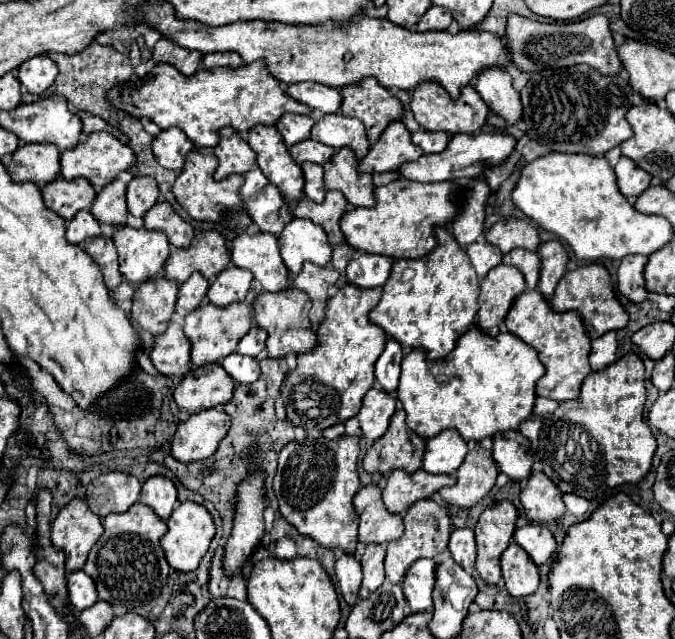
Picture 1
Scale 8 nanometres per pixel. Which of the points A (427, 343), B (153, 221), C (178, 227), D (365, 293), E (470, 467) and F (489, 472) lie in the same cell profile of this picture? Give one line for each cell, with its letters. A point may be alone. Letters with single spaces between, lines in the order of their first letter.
A
B C
D
E F

